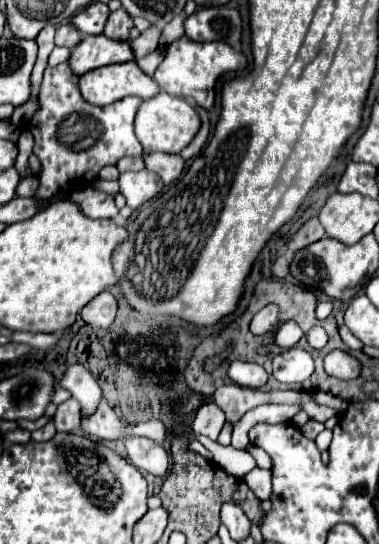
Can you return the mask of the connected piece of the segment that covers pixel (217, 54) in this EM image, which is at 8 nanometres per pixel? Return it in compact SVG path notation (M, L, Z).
M182 36L168 46L162 64L154 72L154 80L160 84L164 92L172 96L192 98L200 108L212 110L218 78L226 72L242 70L246 68L246 64L246 56L224 42L192 42L188 36Z

